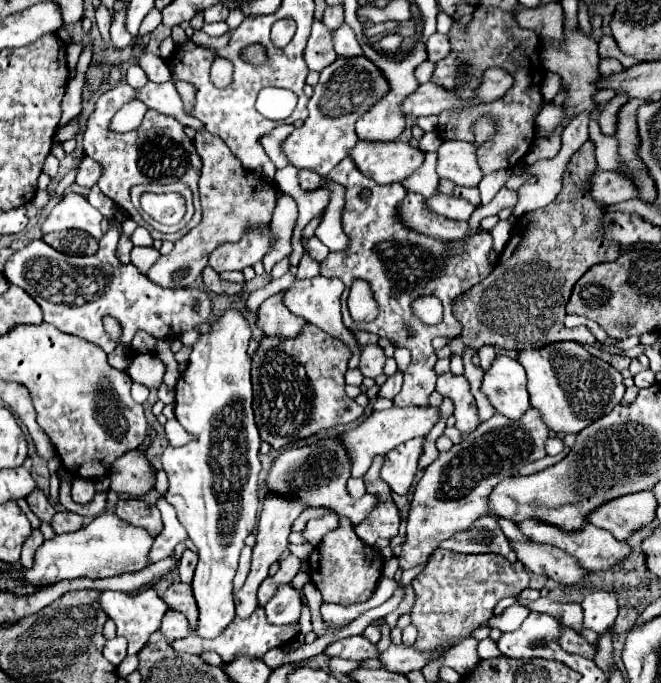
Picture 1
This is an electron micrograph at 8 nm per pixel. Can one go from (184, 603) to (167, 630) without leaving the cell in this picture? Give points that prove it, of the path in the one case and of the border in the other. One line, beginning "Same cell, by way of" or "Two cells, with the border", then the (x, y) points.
Two cells, with the border (169, 609), (173, 609), (174, 611), (179, 611), (180, 613), (183, 613), (186, 616), (186, 619), (188, 619), (189, 621), (191, 630), (194, 631)

